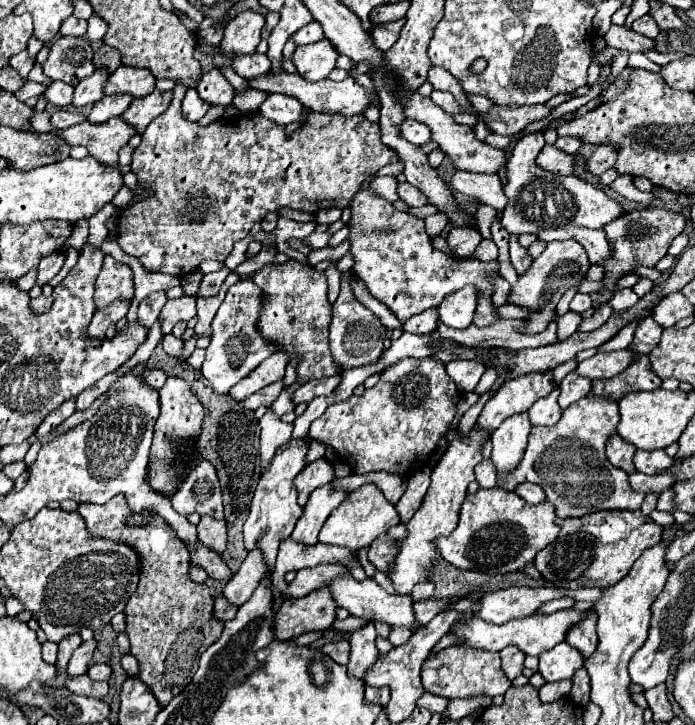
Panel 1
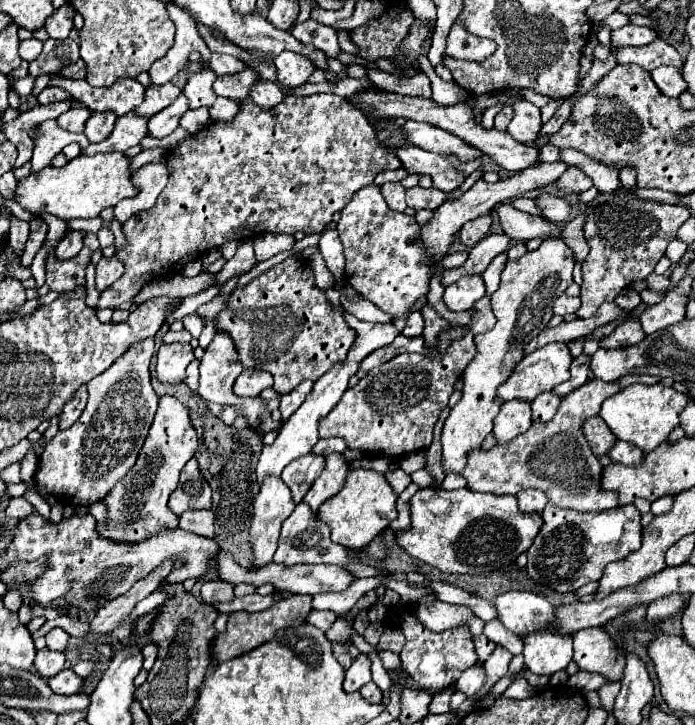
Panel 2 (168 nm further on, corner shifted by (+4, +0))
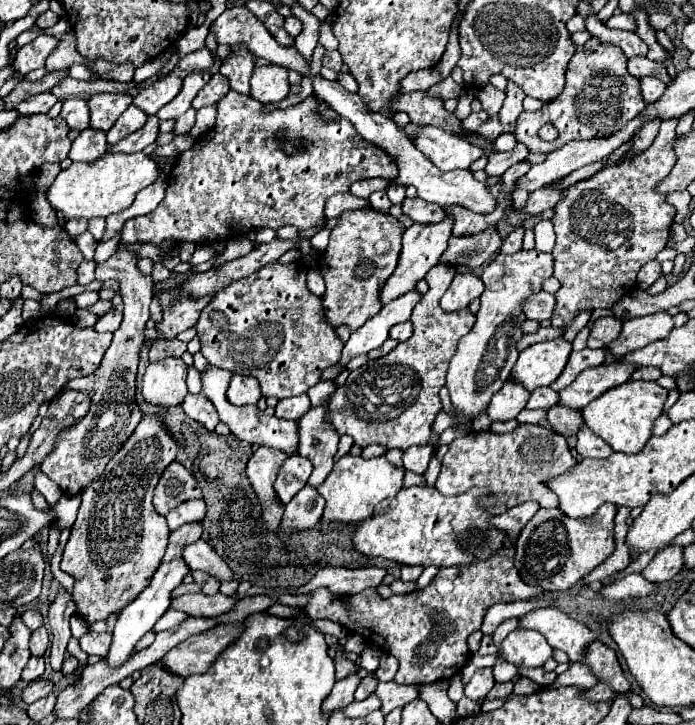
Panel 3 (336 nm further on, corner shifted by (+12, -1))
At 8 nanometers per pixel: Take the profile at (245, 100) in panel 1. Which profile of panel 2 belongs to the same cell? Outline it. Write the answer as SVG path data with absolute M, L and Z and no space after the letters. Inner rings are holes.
M218 97L216 103L210 107L210 117L212 117L212 121L232 121L236 117L236 113L240 111L240 107L242 107L242 101Z

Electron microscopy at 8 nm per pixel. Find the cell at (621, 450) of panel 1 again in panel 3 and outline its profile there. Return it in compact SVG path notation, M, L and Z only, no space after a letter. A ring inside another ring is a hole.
M560 404L546 410L546 420L550 422L550 428L562 436L576 436L576 430L580 424L584 424L580 410L572 410Z

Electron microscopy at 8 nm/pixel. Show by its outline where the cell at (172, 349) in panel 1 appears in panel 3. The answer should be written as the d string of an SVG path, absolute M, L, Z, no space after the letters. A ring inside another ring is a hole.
M166 358L156 364L148 364L142 380L144 400L164 410L182 404L188 394L186 376L188 368L180 358Z

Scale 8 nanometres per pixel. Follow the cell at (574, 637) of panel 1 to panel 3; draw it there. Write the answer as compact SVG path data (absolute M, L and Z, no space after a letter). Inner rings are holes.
M598 640L592 642L588 646L582 662L592 668L592 672L598 676L598 680L608 682L616 694L630 690L630 682L624 678L616 652L610 650L608 646L604 646L602 642L598 642Z

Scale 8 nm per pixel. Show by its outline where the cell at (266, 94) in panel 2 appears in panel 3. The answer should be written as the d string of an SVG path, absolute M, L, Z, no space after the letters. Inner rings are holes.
M230 46L230 56L226 60L222 60L220 64L220 74L228 78L228 84L232 90L248 96L250 94L250 76L252 70L256 66L256 56L248 50L244 50L244 46Z

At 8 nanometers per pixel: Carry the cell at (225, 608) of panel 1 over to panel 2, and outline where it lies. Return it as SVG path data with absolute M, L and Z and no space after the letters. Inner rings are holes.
M206 581L202 585L202 599L206 603L214 603L214 601L232 601L234 599L234 585L226 583L226 581Z

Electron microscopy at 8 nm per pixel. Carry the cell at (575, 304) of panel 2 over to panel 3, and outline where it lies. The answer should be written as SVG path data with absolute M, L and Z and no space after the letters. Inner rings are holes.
M540 292L540 294L532 294L532 298L524 300L524 316L530 320L548 320L552 316L554 310L554 296L548 292Z

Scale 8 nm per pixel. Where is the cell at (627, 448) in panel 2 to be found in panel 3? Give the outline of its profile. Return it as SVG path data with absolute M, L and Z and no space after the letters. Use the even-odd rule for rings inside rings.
M580 426L578 430L578 444L576 444L576 452L582 458L608 458L612 454L612 450L606 446L606 442L602 438L598 438L596 434L592 434L592 430L588 430L588 426Z

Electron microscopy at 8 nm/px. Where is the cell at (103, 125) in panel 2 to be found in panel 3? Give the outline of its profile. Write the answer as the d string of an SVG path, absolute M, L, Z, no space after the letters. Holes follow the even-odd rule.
M84 130L80 136L72 142L68 158L72 162L96 162L102 154L106 154L106 134L102 130Z

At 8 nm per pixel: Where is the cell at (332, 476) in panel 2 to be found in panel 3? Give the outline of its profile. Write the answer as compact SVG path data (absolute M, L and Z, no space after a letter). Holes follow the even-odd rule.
M328 402L326 406L310 408L300 424L300 448L298 454L306 456L314 464L314 472L308 480L310 486L320 486L326 476L332 472L334 466L334 454L338 448L338 434L332 430L332 424L328 422Z

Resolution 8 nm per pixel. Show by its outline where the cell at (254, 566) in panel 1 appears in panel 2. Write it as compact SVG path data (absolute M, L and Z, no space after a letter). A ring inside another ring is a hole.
M266 477L254 501L254 519L250 525L250 545L254 551L252 567L264 567L272 563L280 527L292 509L294 503L284 481L280 477Z

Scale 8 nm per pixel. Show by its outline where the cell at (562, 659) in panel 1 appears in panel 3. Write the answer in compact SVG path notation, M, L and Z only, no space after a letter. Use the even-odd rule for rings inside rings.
M516 628L502 640L500 654L514 666L536 668L552 658L552 646L548 646L546 638L540 632Z

